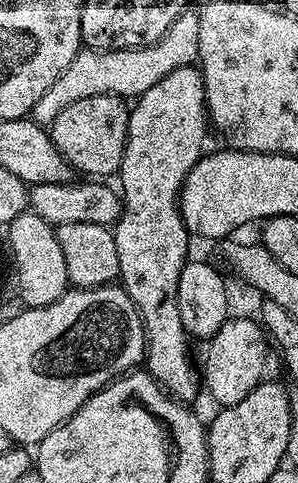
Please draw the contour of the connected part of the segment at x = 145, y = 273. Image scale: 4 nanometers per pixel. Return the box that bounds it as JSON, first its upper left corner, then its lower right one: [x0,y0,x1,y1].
[112,65,208,404]

